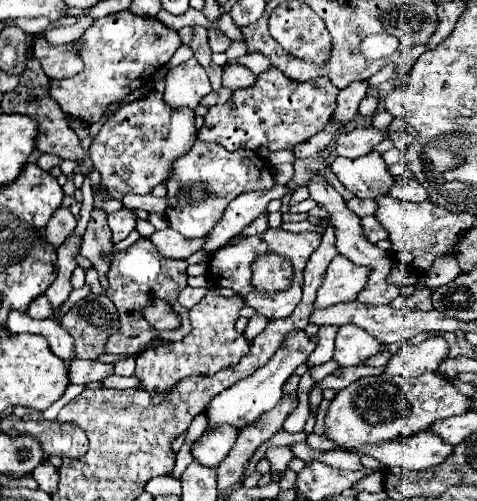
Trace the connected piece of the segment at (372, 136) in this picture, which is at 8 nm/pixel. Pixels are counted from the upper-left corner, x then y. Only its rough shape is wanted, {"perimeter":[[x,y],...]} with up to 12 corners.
{"perimeter":[[388,130],[342,132],[336,152],[344,158],[368,154]]}

